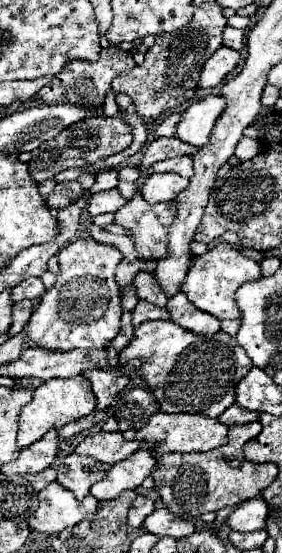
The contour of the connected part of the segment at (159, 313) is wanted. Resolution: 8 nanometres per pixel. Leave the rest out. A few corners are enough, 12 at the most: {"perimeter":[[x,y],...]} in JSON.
{"perimeter":[[145,300],[133,310],[133,326],[167,320],[169,312]]}

